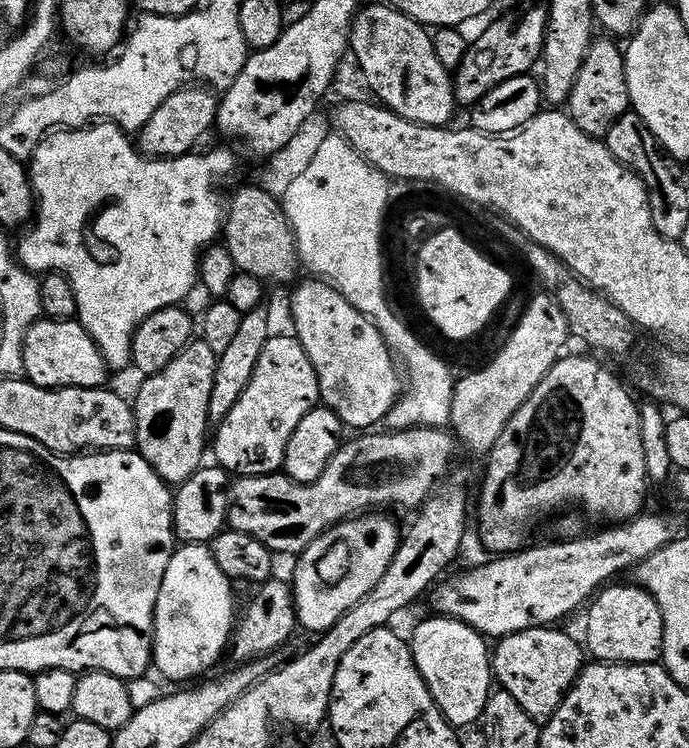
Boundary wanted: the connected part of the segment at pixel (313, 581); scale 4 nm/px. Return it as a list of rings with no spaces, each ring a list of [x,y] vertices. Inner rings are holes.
[[[356,514],[347,520],[339,520],[318,538],[314,538],[305,548],[295,557],[296,569],[290,575],[292,585],[292,601],[296,607],[296,623],[301,629],[319,634],[325,632],[362,594],[366,594],[386,574],[386,566],[390,566],[390,558],[394,558],[396,545],[400,543],[402,535],[401,529],[396,529],[396,524],[391,520],[391,515],[380,514],[384,516],[372,516],[373,514]]]

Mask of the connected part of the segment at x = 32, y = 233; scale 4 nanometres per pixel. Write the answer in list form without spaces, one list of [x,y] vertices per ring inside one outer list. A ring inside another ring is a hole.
[[[92,122],[87,126],[82,128],[64,128],[63,130],[52,130],[49,131],[48,135],[40,141],[40,144],[32,151],[30,157],[30,179],[32,181],[32,195],[34,197],[34,219],[31,221],[28,233],[21,238],[20,241],[15,241],[14,244],[14,255],[21,264],[30,272],[35,272],[37,274],[47,274],[53,270],[67,276],[68,283],[72,286],[72,299],[74,301],[74,312],[75,319],[80,321],[83,328],[88,331],[90,338],[94,338],[94,342],[98,346],[98,350],[102,354],[102,358],[109,366],[109,369],[116,370],[116,368],[128,368],[130,361],[132,359],[132,335],[134,334],[137,326],[141,324],[143,320],[146,319],[150,314],[154,314],[154,310],[162,310],[168,304],[179,305],[184,302],[184,299],[192,292],[192,287],[197,287],[198,284],[198,261],[205,248],[209,244],[213,243],[221,235],[222,232],[222,196],[220,200],[220,192],[216,189],[216,176],[224,176],[227,172],[232,172],[236,168],[236,160],[232,157],[232,152],[228,148],[212,148],[209,152],[200,152],[201,150],[193,150],[186,153],[184,156],[161,156],[159,158],[153,158],[150,156],[145,156],[143,152],[140,151],[139,147],[135,143],[132,144],[128,140],[129,137],[126,135],[123,128],[119,128],[118,125],[111,122]]]

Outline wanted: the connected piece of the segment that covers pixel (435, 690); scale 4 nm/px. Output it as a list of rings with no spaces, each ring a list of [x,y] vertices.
[[[428,614],[428,617],[413,630],[412,636],[410,635],[410,647],[418,674],[422,674],[434,702],[440,708],[440,713],[447,718],[448,723],[453,726],[475,725],[486,706],[489,692],[494,688],[489,641],[475,632],[466,622],[449,616]]]

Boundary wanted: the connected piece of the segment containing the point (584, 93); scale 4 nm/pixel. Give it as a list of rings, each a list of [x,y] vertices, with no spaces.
[[[593,39],[592,45],[586,50],[586,58],[582,58],[578,78],[574,78],[574,86],[566,101],[566,111],[578,126],[578,130],[597,138],[602,138],[608,133],[616,119],[630,108],[623,51],[615,39],[604,39],[608,40]]]

